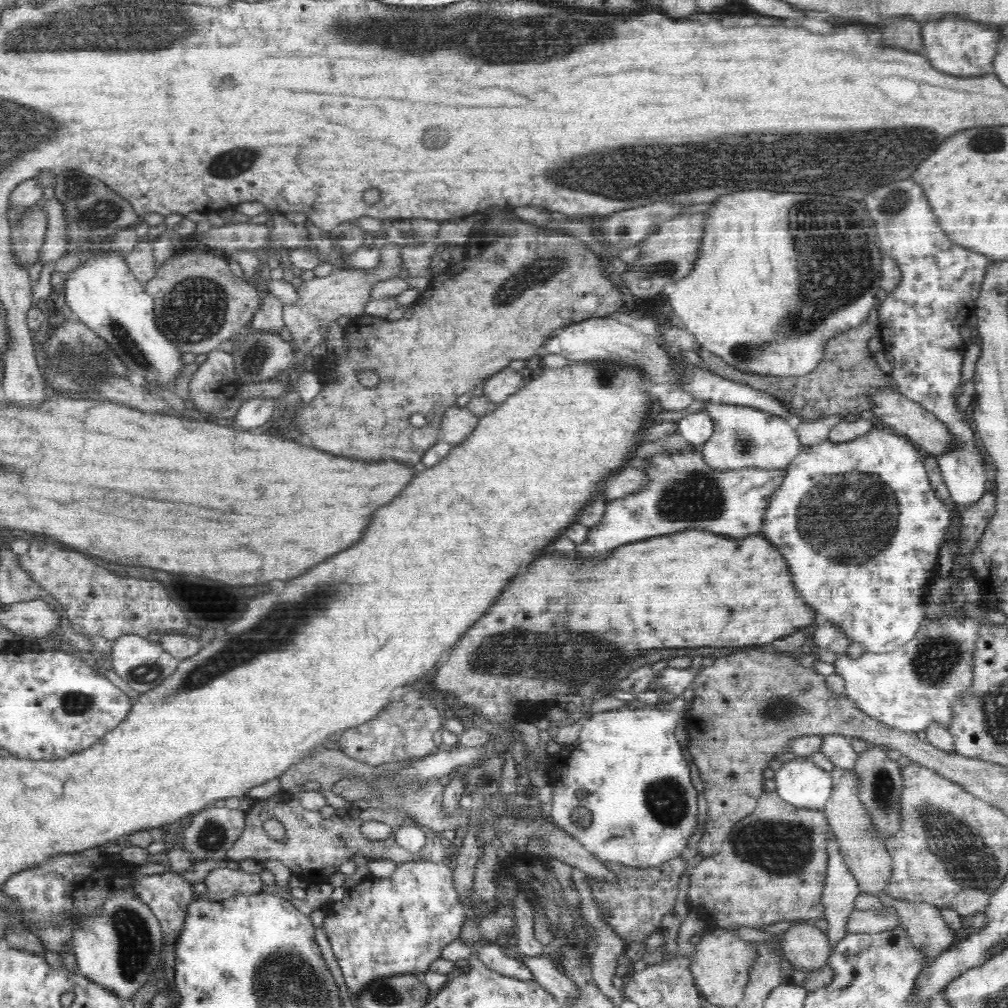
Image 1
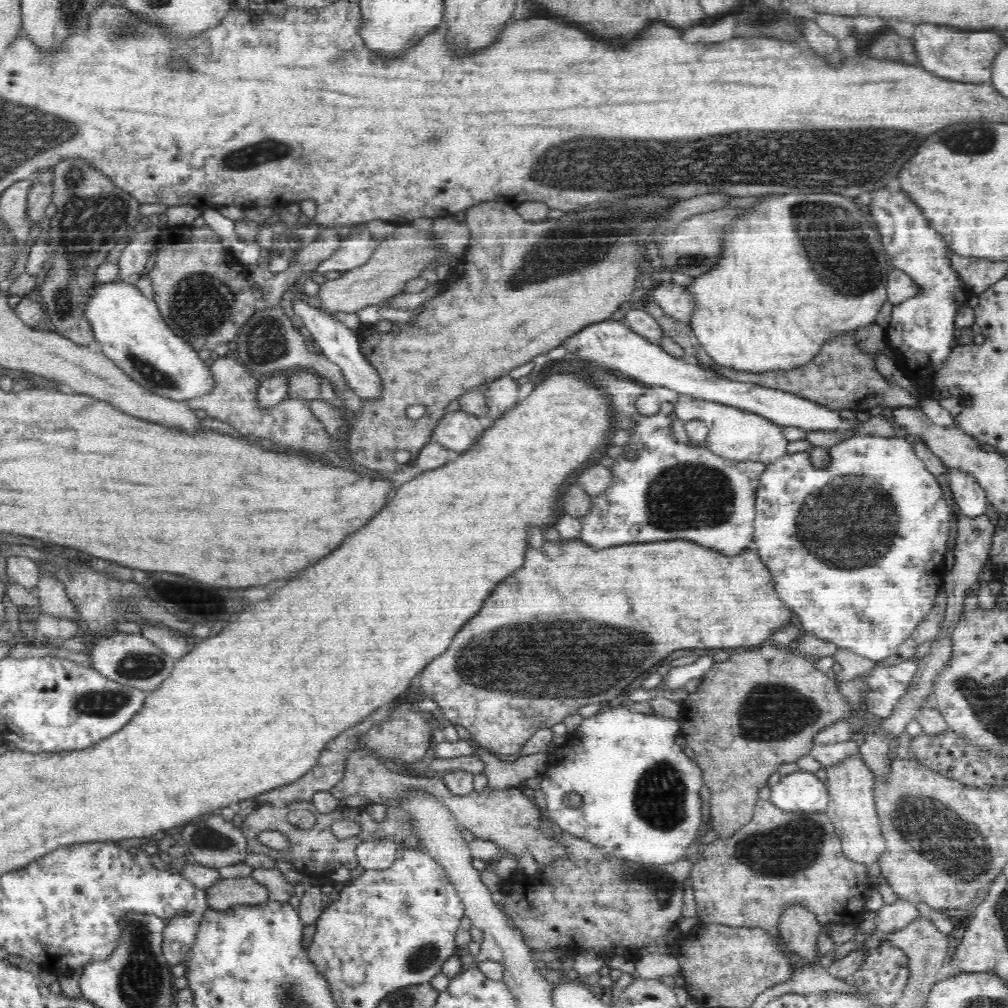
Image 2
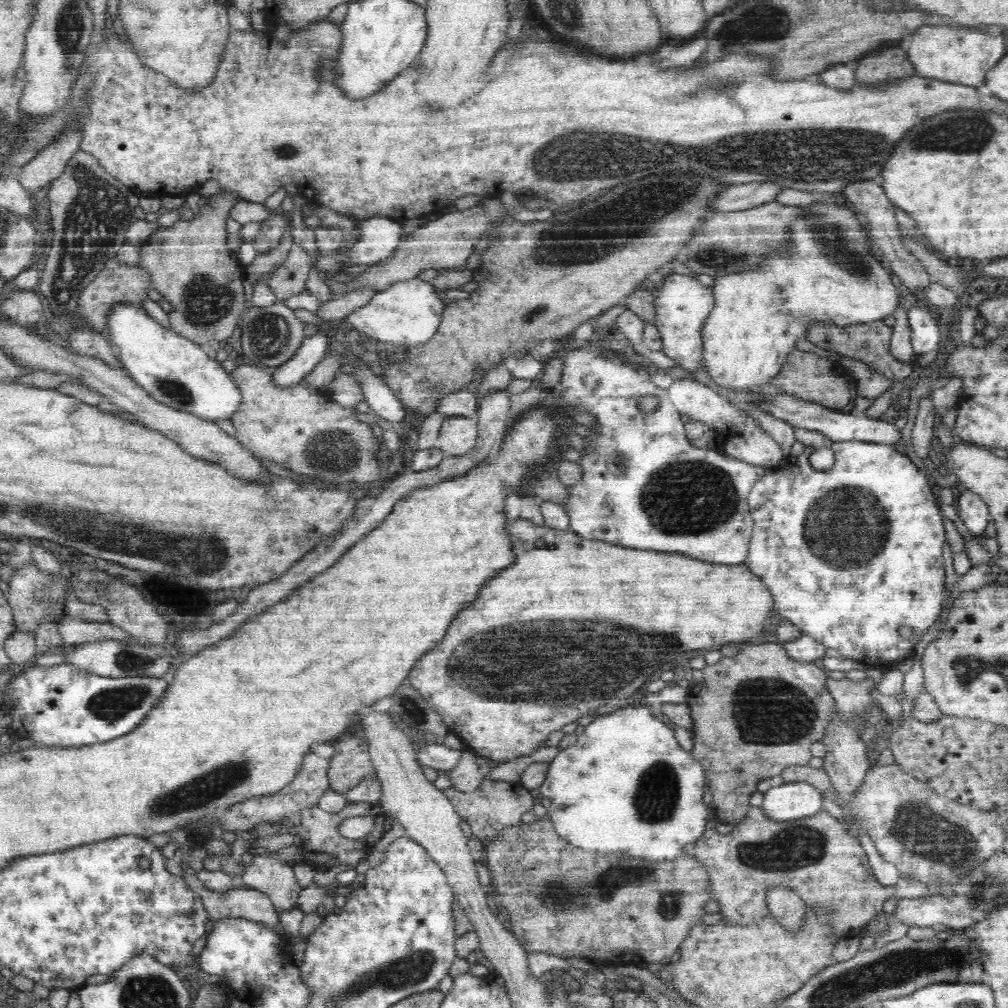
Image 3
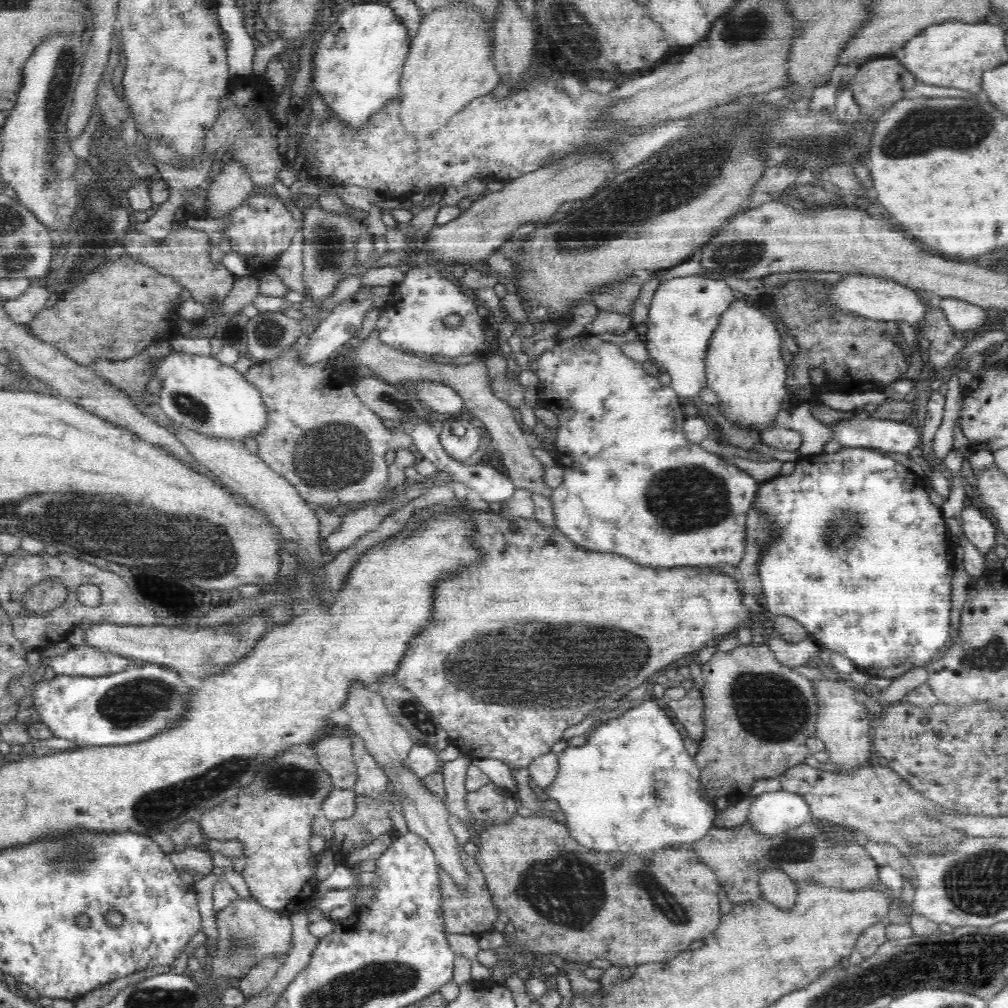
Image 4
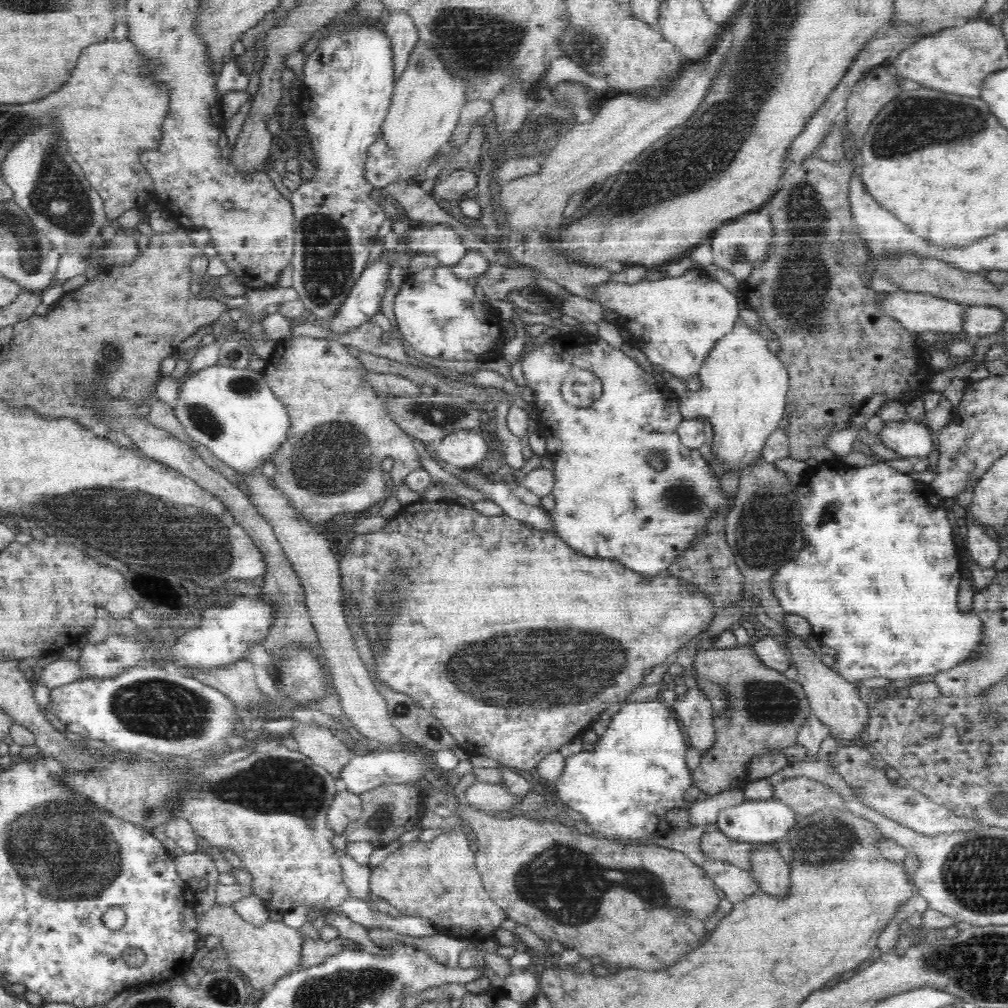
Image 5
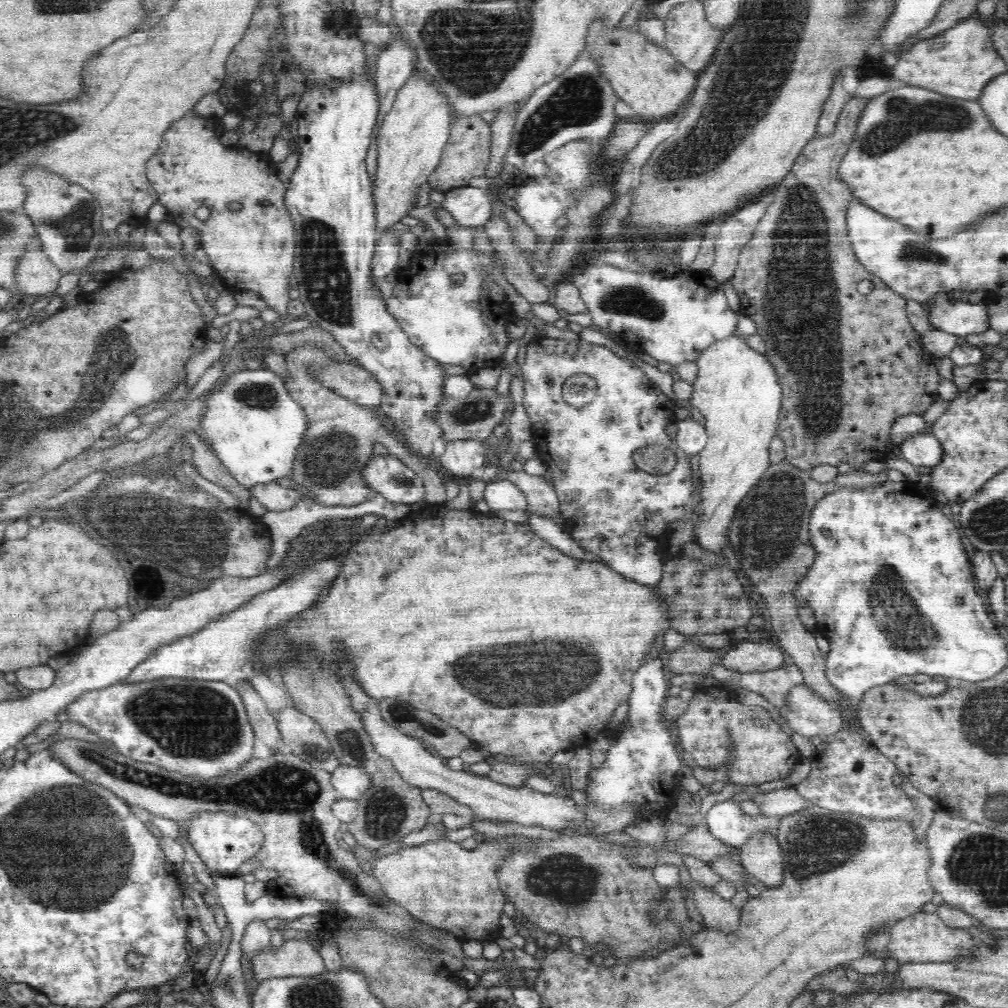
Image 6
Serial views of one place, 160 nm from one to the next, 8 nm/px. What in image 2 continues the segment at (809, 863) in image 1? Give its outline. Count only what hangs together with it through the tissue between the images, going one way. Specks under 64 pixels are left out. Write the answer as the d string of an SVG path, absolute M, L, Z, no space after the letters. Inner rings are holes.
M756 798L754 814L745 826L742 826L733 836L727 837L726 839L716 839L715 841L707 844L705 850L698 858L697 862L693 864L691 870L691 880L693 894L697 904L697 917L701 923L706 924L723 924L728 927L748 927L748 928L764 928L767 932L772 933L774 936L779 935L779 920L782 916L782 910L786 906L792 904L800 904L804 908L807 908L812 914L815 914L822 934L818 936L818 954L816 958L812 960L811 964L817 963L825 954L830 951L834 951L838 945L834 943L834 939L828 937L826 928L838 928L839 924L848 926L856 926L862 920L862 916L866 912L871 912L866 907L866 900L870 900L870 892L873 888L878 888L877 885L870 883L870 864L860 864L857 861L850 860L841 851L841 840L838 838L835 832L833 824L830 822L829 816L825 812L790 812L783 811L782 809L774 806L769 800L762 800Z

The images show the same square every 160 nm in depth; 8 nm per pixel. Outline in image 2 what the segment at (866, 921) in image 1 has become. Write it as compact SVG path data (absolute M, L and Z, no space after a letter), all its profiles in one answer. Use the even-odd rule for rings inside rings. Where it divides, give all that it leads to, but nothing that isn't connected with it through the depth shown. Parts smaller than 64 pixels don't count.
M898 898L895 903L887 905L884 904L883 907L876 911L875 915L874 924L876 925L876 933L879 934L896 932L916 919L928 919L928 921L931 921L929 917L925 917L920 914L920 911L916 909L916 905L914 903L910 903L907 900L902 900L900 898Z

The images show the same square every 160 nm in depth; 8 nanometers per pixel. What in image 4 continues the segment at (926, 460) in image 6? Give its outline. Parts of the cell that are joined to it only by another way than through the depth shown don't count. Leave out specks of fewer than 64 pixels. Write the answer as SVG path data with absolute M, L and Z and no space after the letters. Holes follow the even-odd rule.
M844 419L829 426L842 447L862 447L906 455L921 444L918 430L906 422L891 419Z

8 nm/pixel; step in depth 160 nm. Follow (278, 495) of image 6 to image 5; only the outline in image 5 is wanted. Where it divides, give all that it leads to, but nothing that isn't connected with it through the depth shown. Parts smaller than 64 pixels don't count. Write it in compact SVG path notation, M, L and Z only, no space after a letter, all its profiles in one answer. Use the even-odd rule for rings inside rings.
M294 336L281 339L276 350L265 360L262 370L266 382L273 393L285 404L289 412L289 434L281 451L273 456L276 475L273 478L274 487L286 495L286 500L294 510L300 511L309 521L322 523L332 521L339 514L341 519L351 512L363 510L368 512L368 506L381 504L386 498L388 477L384 477L382 460L388 456L408 456L408 472L419 469L418 458L423 454L416 451L412 437L404 432L386 410L383 397L376 394L366 381L369 370L360 363L360 359L350 354L349 348L338 341L312 338L312 336Z

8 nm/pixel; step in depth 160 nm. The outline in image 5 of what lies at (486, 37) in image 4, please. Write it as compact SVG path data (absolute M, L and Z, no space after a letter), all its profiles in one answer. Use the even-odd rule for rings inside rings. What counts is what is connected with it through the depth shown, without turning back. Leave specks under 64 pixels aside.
M419 40L411 52L408 68L396 80L390 109L381 127L383 140L394 151L394 169L404 181L417 184L414 177L424 173L425 164L434 158L444 142L450 141L465 105L466 84L451 76L438 54Z

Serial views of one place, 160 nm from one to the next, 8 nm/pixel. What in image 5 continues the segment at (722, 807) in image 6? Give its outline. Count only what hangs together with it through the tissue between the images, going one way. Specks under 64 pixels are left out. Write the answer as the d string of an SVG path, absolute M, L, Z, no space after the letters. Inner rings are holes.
M774 797L767 800L746 800L742 804L728 806L717 812L713 820L718 823L718 831L726 837L743 843L774 843L784 839L795 828L798 816L786 803L778 802Z

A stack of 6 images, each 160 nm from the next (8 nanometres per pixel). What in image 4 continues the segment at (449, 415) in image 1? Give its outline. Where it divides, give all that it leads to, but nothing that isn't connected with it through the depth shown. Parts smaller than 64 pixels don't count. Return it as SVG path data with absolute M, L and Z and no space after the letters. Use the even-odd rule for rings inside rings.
M451 418L446 419L439 432L439 441L444 450L457 461L464 462L474 457L474 454L481 448L480 438L483 433L474 424L458 418L460 428L464 428L464 436L456 436L452 432Z

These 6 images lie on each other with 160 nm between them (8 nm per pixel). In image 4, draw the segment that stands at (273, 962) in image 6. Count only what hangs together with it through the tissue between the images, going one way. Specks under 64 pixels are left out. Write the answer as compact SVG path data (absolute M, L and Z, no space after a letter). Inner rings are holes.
M239 896L232 904L219 910L215 914L215 919L217 932L220 932L220 940L211 943L215 951L211 951L213 963L206 977L211 980L220 980L227 975L242 978L262 959L269 956L280 956L288 948L292 949L293 924L290 922L289 914L263 907L252 897Z

